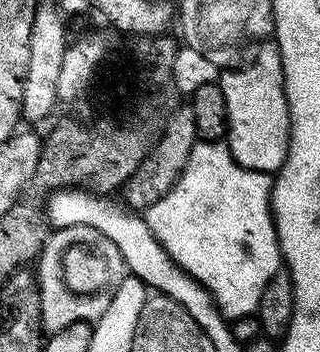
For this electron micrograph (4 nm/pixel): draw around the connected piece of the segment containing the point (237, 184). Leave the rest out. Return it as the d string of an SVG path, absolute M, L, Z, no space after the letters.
M198 140L175 187L171 187L159 203L144 210L145 221L171 259L175 259L177 266L191 274L213 296L222 317L226 319L256 314L263 287L267 287L269 280L282 268L281 245L277 241L277 224L273 222L271 204L273 182L270 174L251 171L235 163L228 144Z

